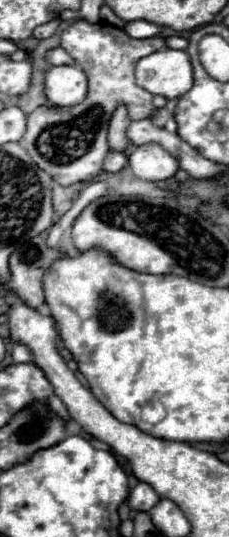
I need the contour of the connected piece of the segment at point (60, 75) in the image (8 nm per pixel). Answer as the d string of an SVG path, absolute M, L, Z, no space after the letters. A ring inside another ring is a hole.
M77 65L49 67L45 75L45 95L57 107L73 107L85 99L87 77Z

